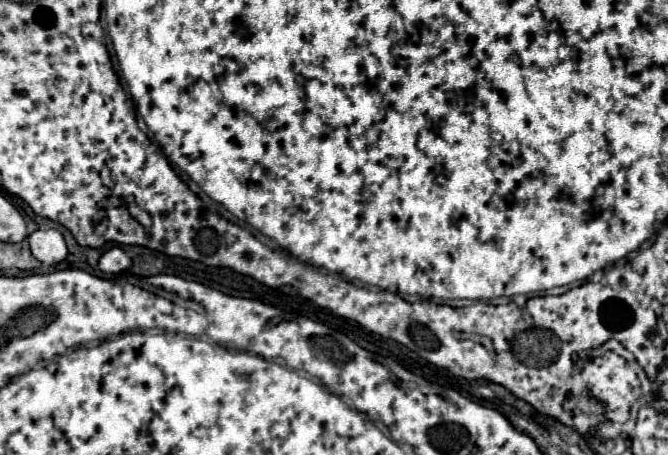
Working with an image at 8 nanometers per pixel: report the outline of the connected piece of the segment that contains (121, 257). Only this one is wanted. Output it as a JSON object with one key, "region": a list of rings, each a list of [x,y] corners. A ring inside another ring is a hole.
{"region":[[[111,247],[103,253],[103,257],[99,259],[99,269],[103,273],[123,273],[131,267],[131,259],[119,249],[119,247]]]}

